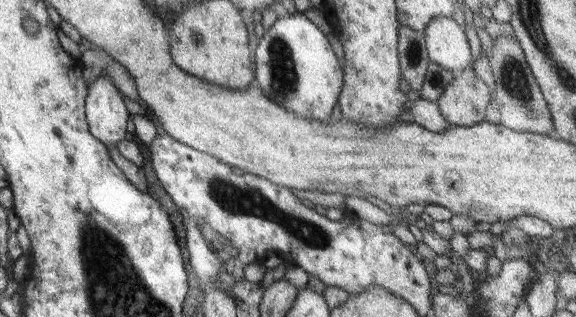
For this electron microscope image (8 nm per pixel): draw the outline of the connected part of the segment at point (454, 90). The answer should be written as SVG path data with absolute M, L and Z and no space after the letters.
M467 68L456 73L437 103L440 114L451 126L472 126L484 120L491 98L490 88L474 70Z

